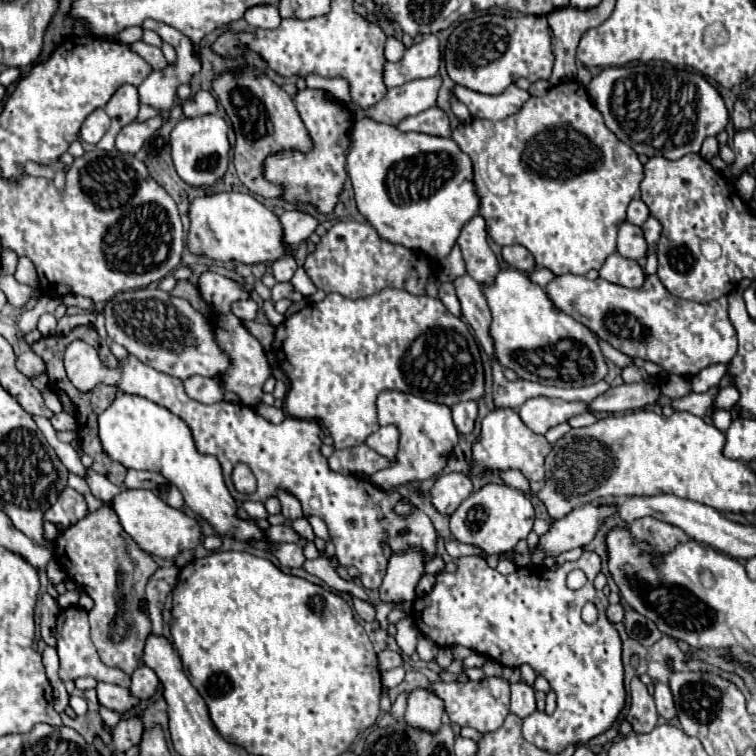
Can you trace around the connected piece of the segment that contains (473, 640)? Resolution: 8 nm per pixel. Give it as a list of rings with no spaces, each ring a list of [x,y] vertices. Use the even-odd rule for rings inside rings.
[[[583,552],[577,562],[565,562],[557,570],[527,566],[517,568],[515,574],[503,576],[497,570],[489,568],[485,558],[467,556],[455,560],[457,570],[451,574],[439,574],[433,590],[415,600],[413,618],[425,636],[429,636],[437,646],[467,646],[475,652],[491,656],[505,666],[529,664],[539,676],[547,678],[551,688],[557,694],[557,708],[553,714],[540,713],[536,710],[523,720],[523,736],[527,742],[549,750],[561,752],[571,744],[585,744],[591,738],[607,732],[619,718],[625,706],[625,686],[623,686],[623,664],[621,664],[621,638],[615,626],[607,620],[607,596],[597,592],[593,580],[601,570],[601,558],[595,552]],[[575,568],[587,568],[587,584],[579,590],[569,590],[565,578]],[[593,602],[599,610],[597,624],[589,626],[581,620],[581,608]]]

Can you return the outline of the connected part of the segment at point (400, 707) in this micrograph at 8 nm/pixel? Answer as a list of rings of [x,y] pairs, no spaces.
[[[401,692],[401,694],[397,696],[397,700],[393,702],[393,706],[391,706],[391,714],[393,714],[397,720],[401,720],[403,714],[405,714],[405,708],[407,708],[407,694]]]

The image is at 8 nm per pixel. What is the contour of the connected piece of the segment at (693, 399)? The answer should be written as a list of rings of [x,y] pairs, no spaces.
[[[711,388],[711,390],[705,392],[705,394],[695,394],[695,392],[691,392],[691,394],[683,396],[683,398],[677,398],[677,400],[669,400],[667,396],[661,396],[659,402],[657,402],[657,406],[671,404],[675,410],[687,410],[687,412],[703,418],[705,412],[707,412],[707,408],[711,406],[715,394],[717,394],[717,388]]]

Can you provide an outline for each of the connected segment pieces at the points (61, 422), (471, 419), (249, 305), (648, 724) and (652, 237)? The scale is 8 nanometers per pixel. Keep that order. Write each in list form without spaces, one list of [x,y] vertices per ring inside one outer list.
[[[59,412],[51,418],[51,424],[55,430],[75,430],[77,424],[75,424],[75,418],[67,412]]]
[[[475,400],[459,402],[459,404],[451,406],[451,410],[453,410],[453,422],[455,422],[457,430],[461,434],[471,434],[473,426],[475,426],[475,418],[477,418],[477,402]]]
[[[251,298],[233,304],[233,312],[235,312],[241,320],[255,320],[255,318],[257,318],[257,310],[259,310],[259,308],[257,308],[257,302],[253,302]]]
[[[639,678],[631,680],[631,710],[627,720],[633,724],[635,732],[649,732],[657,726],[659,720],[653,696]]]
[[[651,216],[645,224],[643,224],[643,234],[645,234],[645,240],[649,244],[649,248],[653,248],[659,240],[659,234],[661,234],[661,224]]]

